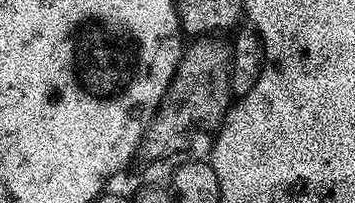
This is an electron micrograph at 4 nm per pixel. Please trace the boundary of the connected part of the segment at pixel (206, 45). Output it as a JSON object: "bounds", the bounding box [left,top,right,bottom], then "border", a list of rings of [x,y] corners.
{"bounds":[139,35,233,161],"border":[[[219,35],[198,36],[190,40],[182,50],[178,62],[180,74],[167,95],[163,111],[150,127],[147,139],[139,146],[139,155],[147,161],[164,160],[181,147],[190,150],[194,141],[203,139],[207,132],[218,130],[224,122],[233,94],[230,89],[230,73],[233,70],[232,44]]]}

